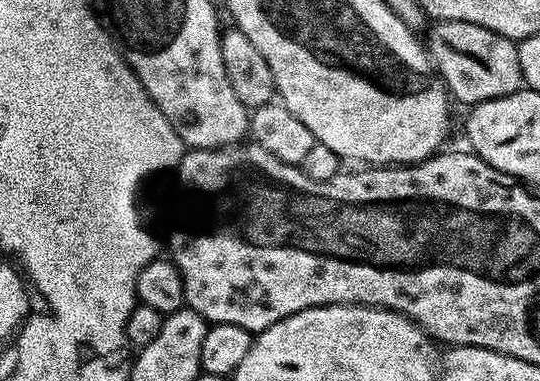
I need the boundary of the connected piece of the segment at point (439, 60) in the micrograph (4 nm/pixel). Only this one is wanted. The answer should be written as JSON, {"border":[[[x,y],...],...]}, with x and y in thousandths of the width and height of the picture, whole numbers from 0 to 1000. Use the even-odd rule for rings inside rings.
{"border":[[[815,50],[796,68],[798,84],[787,100],[787,121],[841,268],[844,260],[850,270],[878,276],[963,236],[969,194],[956,105],[928,97],[928,87],[913,87],[869,55]]]}

